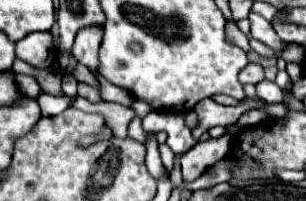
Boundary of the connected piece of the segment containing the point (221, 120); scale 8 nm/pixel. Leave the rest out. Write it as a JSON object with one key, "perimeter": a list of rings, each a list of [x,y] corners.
{"perimeter":[[[206,98],[206,100],[198,102],[194,108],[194,112],[200,118],[200,126],[192,130],[192,136],[196,140],[200,140],[200,136],[204,132],[208,132],[208,128],[236,124],[240,120],[240,116],[244,116],[248,110],[256,110],[256,108],[258,108],[258,104],[254,104],[254,102],[244,102],[244,104],[236,104],[236,106],[220,106],[220,104],[212,102],[210,98]]]}

